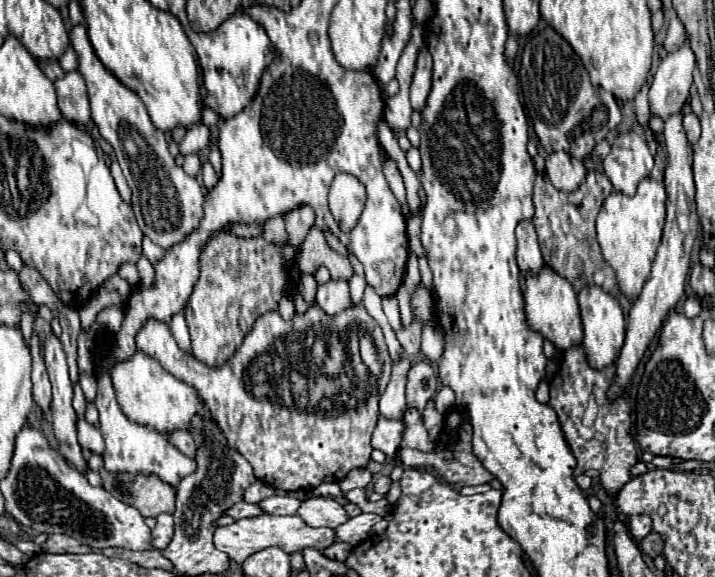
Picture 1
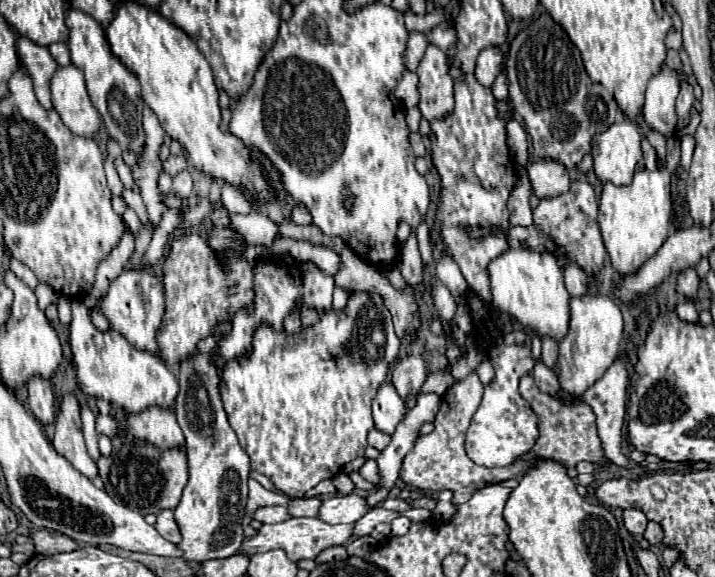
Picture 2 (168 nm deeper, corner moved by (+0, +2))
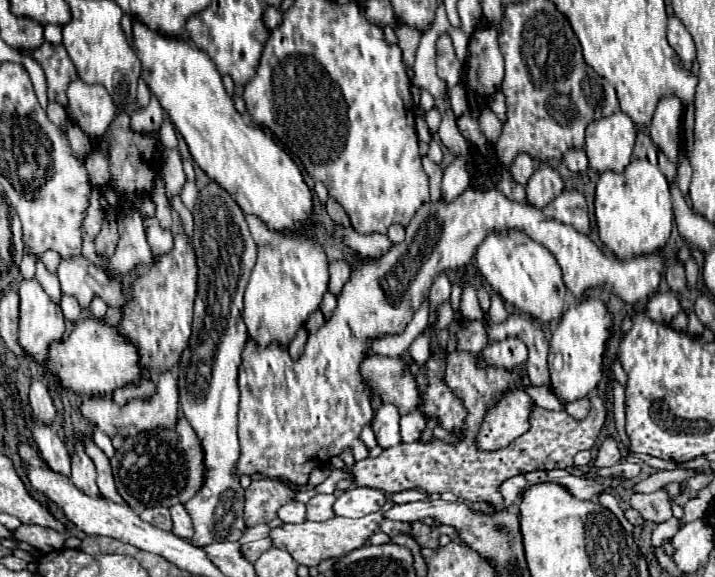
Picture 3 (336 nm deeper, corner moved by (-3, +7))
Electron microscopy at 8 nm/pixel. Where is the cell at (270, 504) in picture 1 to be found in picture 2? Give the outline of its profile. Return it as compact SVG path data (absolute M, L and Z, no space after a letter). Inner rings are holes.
M290 498L288 502L290 516L310 516L314 518L320 508L320 498Z

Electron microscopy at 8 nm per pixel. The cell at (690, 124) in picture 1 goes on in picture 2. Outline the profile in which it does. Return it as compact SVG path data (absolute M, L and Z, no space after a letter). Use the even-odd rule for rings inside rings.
M690 134L682 136L682 162L680 162L680 164L682 164L682 168L684 168L684 170L688 170L688 168L690 168L690 160L692 160L694 146L696 146L694 136L690 136Z

